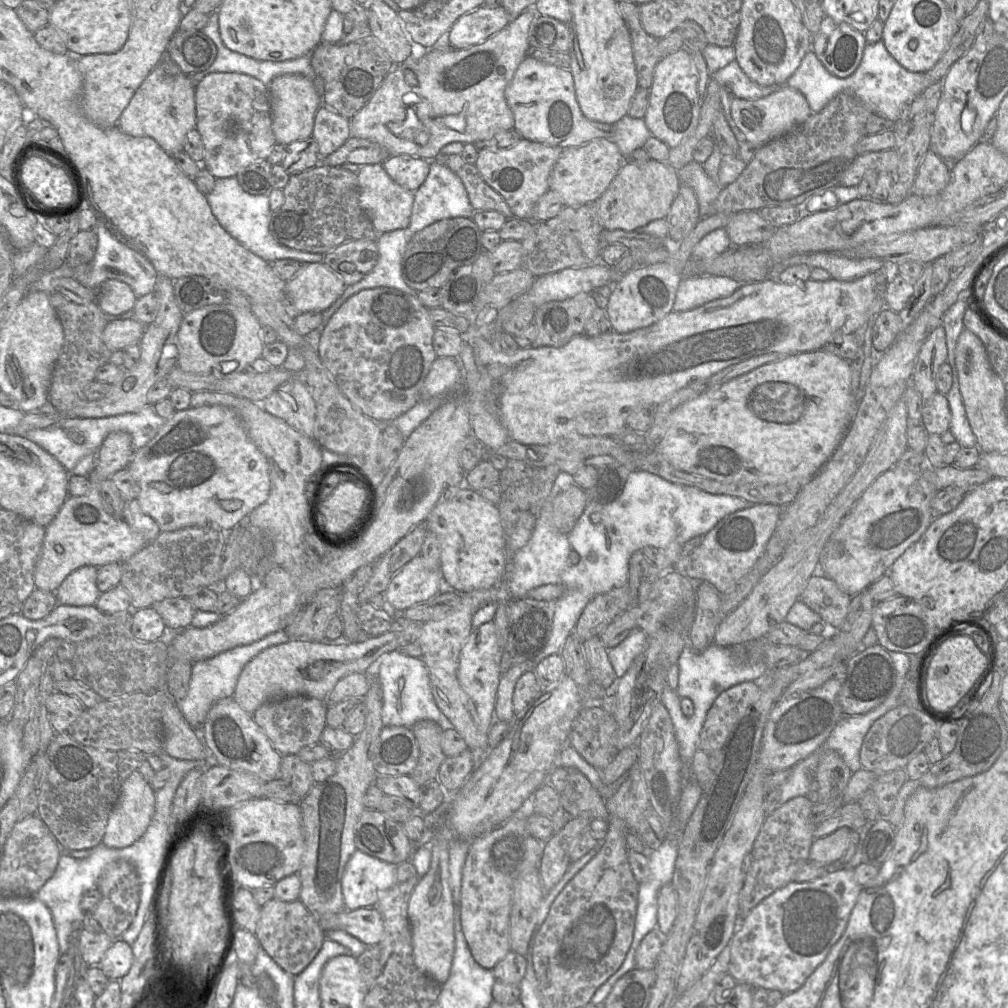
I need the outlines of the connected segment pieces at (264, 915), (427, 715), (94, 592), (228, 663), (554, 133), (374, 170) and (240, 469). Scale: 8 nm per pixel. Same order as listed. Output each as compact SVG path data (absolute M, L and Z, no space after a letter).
M272 899L262 906L255 935L265 952L292 976L300 974L311 963L326 937L315 915L298 899L293 902Z
M394 650L381 655L365 673L379 682L383 726L412 727L418 721L431 720L443 730L453 728L434 701L428 671L421 658L410 657Z
M82 566L72 572L53 593L58 604L78 607L95 605L101 594L96 581L97 567Z
M279 630L254 643L238 646L209 659L193 663L188 693L185 698L176 701L177 707L189 725L194 729L201 728L214 703L227 697L233 697L238 678L246 664L263 650L289 640L290 637L286 631Z
M527 55L518 65L505 89L505 99L514 116L514 129L522 138L567 148L595 138L610 138L613 126L587 119L576 99L574 79L569 69L538 61Z
M382 164L364 165L357 174L360 205L370 219L374 229L379 234L382 234L406 228L410 222L414 192L401 187L393 181Z
M219 405L175 411L152 440L135 450L127 469L140 487L137 499L142 511L157 522L161 532L193 526L230 531L246 522L250 513L270 494L266 457L251 441L238 415Z

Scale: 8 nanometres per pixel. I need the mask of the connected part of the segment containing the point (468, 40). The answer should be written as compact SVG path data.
M502 6L477 7L468 11L453 24L447 33L448 43L453 49L466 49L486 41L505 28L511 17Z

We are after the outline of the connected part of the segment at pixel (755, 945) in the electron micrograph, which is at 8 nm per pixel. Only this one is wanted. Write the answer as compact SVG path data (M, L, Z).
M845 867L829 870L811 881L792 881L776 890L750 911L742 925L738 925L730 942L728 973L737 983L746 983L754 988L779 990L784 994L796 991L826 959L844 933L861 889L853 869Z

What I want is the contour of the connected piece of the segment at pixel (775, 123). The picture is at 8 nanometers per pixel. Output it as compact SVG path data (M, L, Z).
M785 85L760 99L734 99L731 105L731 114L737 127L744 133L746 140L754 146L760 147L791 131L807 120L813 112L806 97L799 90Z

